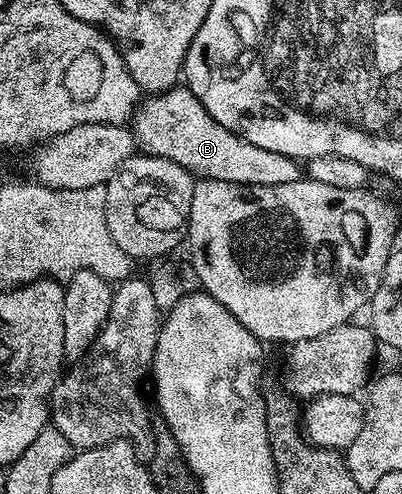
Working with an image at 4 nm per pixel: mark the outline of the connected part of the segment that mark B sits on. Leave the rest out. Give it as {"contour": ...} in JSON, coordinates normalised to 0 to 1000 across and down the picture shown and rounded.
{"contour":[[[435,174],[415,186],[366,192],[328,237],[328,265],[341,298],[361,314],[418,320],[458,336],[458,344],[468,344],[485,360],[624,377],[706,377],[706,368],[736,368],[756,356],[754,334],[729,316],[687,312],[687,304],[657,304],[657,296],[627,296],[627,287],[592,275],[575,259],[547,255],[547,247],[537,247],[537,239],[527,239],[527,231],[498,215],[498,198],[488,198],[488,190],[478,190],[460,174]]]}

